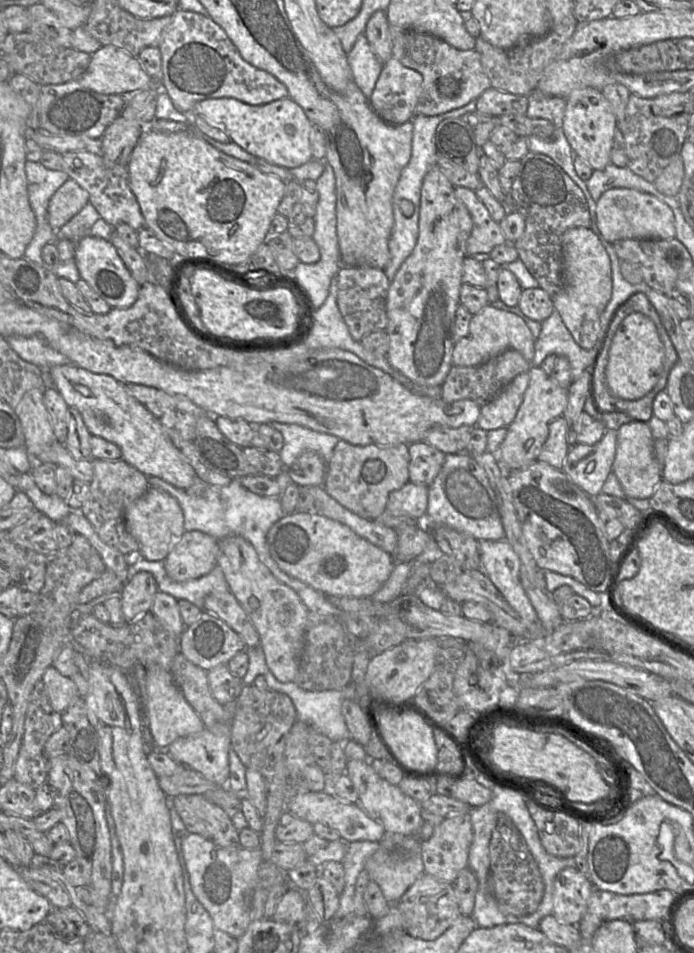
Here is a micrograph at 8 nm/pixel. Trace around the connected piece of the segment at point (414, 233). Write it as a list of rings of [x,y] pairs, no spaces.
[[[476,100],[469,102],[463,107],[435,116],[415,115],[411,120],[413,135],[411,145],[411,158],[403,169],[392,196],[394,224],[389,239],[389,261],[384,273],[391,282],[400,266],[412,253],[419,232],[419,207],[421,200],[422,182],[429,169],[437,164],[438,152],[435,144],[435,131],[441,121],[447,118],[459,118],[467,112],[476,111]]]

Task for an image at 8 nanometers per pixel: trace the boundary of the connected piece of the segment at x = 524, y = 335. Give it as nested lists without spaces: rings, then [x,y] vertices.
[[[489,304],[473,315],[467,335],[454,344],[452,363],[454,366],[461,367],[478,366],[506,350],[516,350],[527,361],[532,362],[535,352],[535,339],[526,323],[519,316]]]

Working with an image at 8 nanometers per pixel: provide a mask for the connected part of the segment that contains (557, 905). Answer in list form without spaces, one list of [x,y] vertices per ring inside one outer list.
[[[562,869],[553,882],[553,915],[566,924],[577,925],[594,888],[586,874],[578,869]]]

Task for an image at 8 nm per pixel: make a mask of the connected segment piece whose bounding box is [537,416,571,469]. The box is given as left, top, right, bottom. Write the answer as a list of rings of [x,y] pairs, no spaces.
[[[561,416],[550,423],[548,437],[537,461],[547,463],[556,469],[562,469],[570,447],[567,442],[567,422]]]

